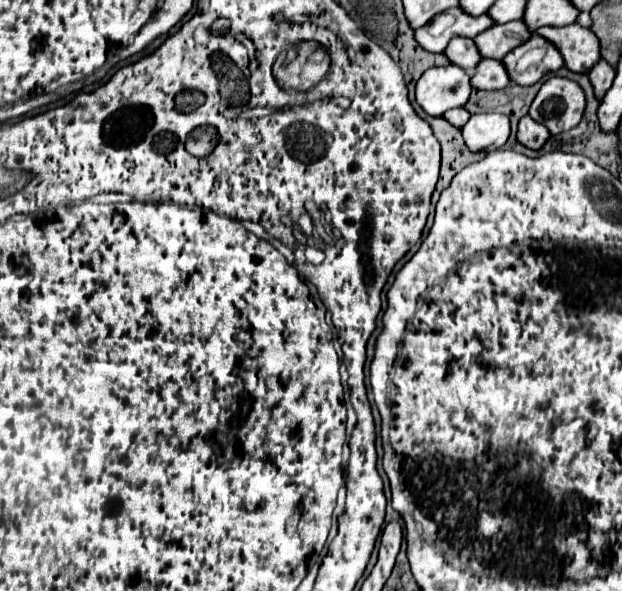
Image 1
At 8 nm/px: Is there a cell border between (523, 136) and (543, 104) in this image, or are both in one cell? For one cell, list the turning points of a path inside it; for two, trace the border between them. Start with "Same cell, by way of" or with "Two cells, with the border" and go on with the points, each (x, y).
Two cells, with the border (528, 115), (535, 122), (544, 124), (549, 129), (549, 132), (552, 134), (552, 138)

